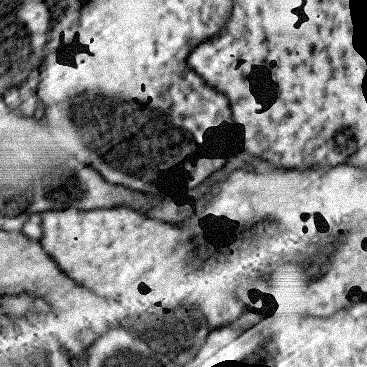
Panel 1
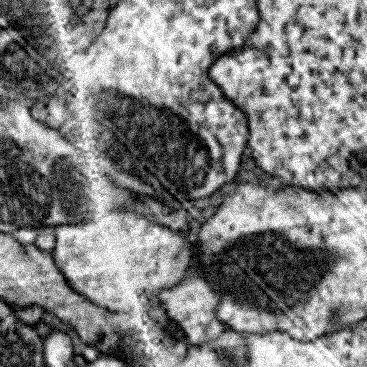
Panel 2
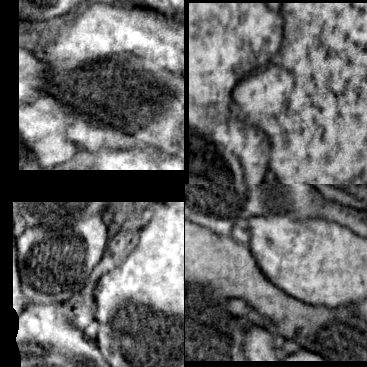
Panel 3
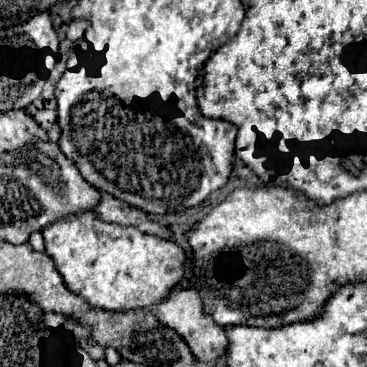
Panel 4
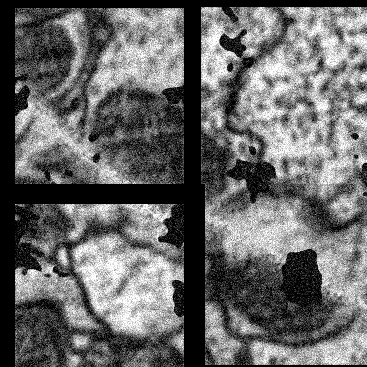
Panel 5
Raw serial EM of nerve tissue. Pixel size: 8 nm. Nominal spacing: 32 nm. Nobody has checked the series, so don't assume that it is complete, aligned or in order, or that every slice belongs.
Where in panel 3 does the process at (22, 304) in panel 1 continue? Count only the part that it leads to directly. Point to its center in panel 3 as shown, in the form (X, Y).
(236, 306)

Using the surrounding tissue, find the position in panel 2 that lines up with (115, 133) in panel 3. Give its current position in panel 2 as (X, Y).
(260, 312)

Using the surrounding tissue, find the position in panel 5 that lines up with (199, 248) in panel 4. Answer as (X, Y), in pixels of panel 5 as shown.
(233, 259)

